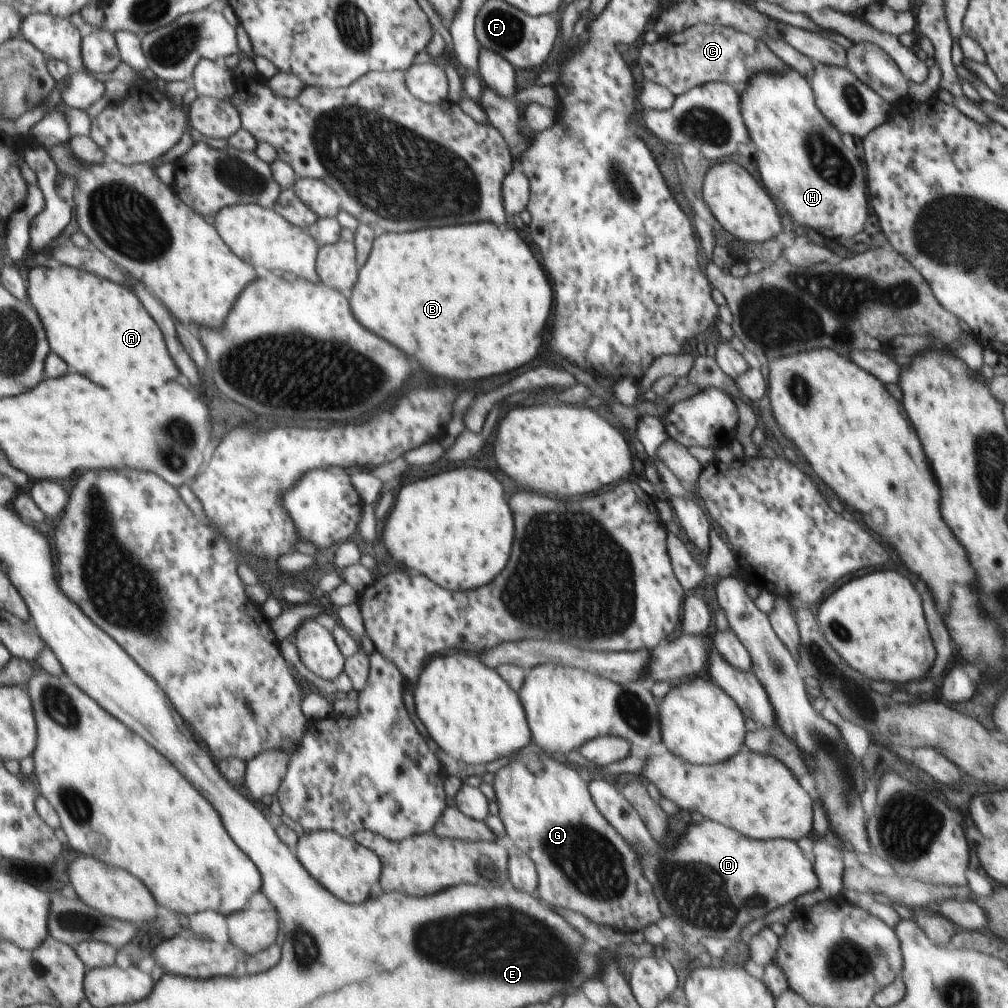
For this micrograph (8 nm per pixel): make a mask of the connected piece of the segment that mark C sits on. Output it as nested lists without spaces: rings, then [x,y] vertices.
[[[708,23],[671,32],[653,44],[644,43],[639,65],[646,79],[666,87],[675,97],[691,88],[716,81],[743,91],[748,79],[757,72],[783,73],[788,69],[764,41],[724,25]]]

